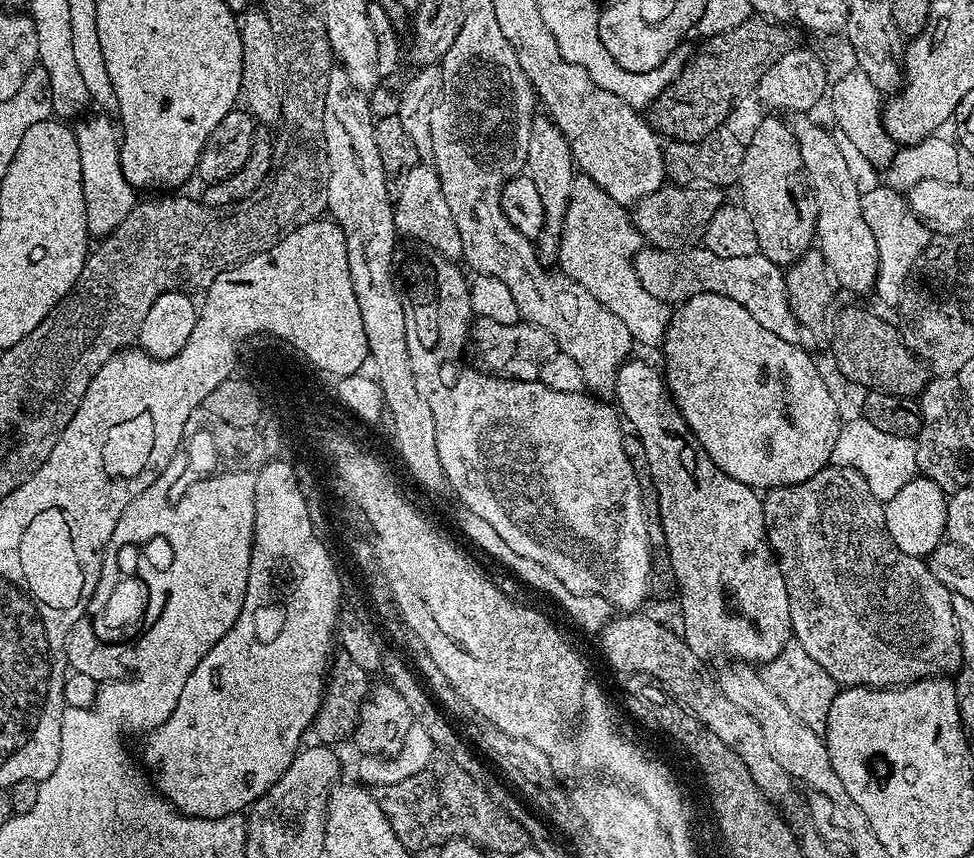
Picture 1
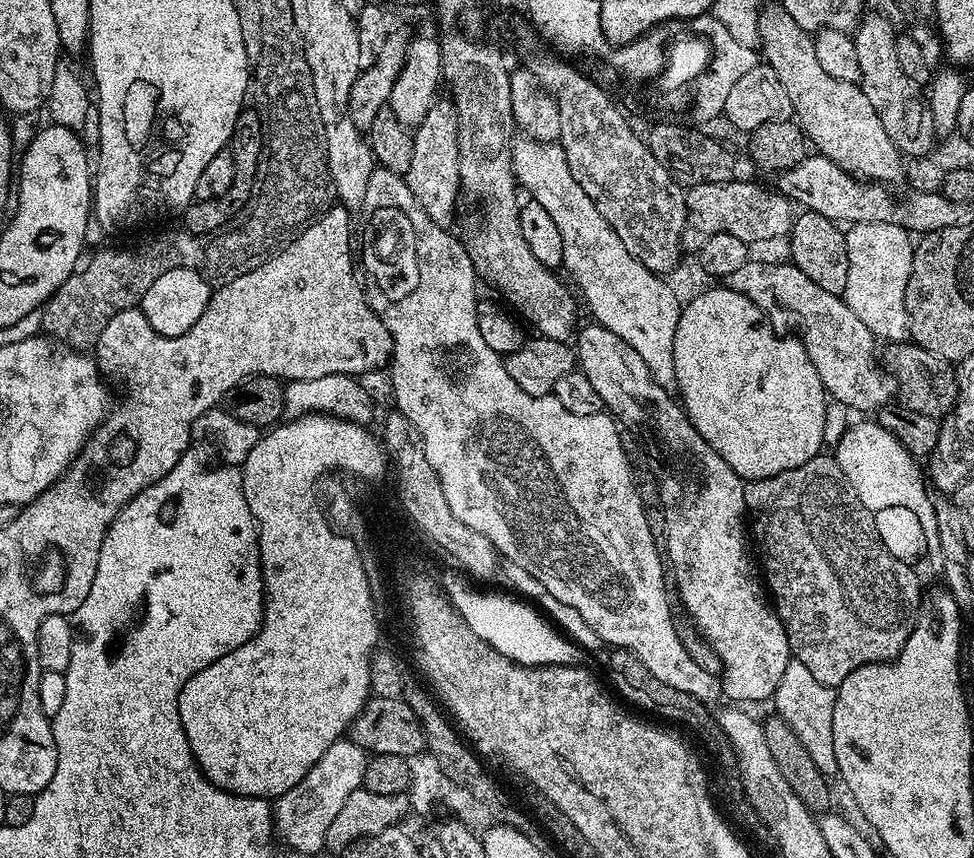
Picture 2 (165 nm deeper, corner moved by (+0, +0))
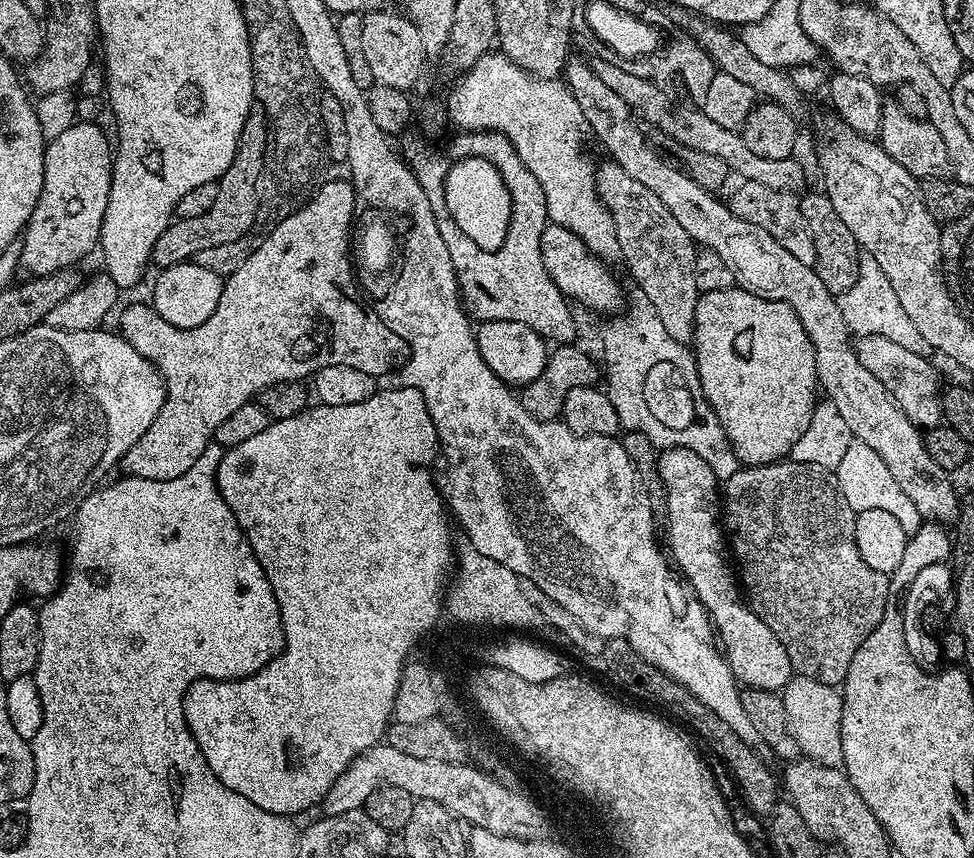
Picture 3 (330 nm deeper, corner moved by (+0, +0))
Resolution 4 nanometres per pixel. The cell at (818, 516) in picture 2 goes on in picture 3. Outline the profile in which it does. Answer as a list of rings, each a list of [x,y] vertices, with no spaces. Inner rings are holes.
[[[791,458],[775,460],[772,464],[742,466],[722,484],[722,527],[726,533],[727,543],[730,545],[731,555],[734,557],[735,567],[738,569],[738,580],[742,585],[747,605],[754,614],[758,614],[758,618],[762,618],[762,622],[766,622],[766,626],[770,626],[770,630],[774,630],[778,642],[782,642],[782,646],[790,658],[793,669],[799,675],[814,678],[818,682],[843,685],[858,646],[862,646],[862,642],[872,633],[874,626],[878,626],[878,622],[882,622],[884,611],[890,602],[890,596],[888,596],[890,580],[885,573],[870,570],[870,566],[866,566],[866,562],[858,554],[856,513],[840,493],[833,469],[814,466],[810,462],[798,462]]]

